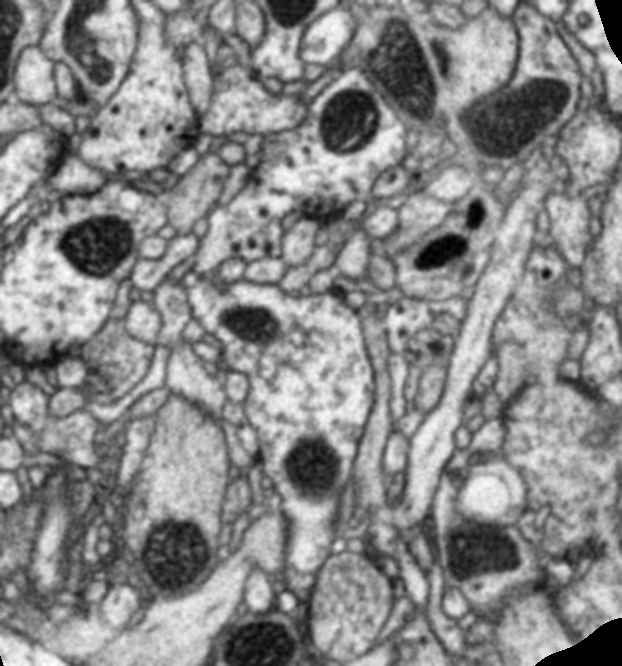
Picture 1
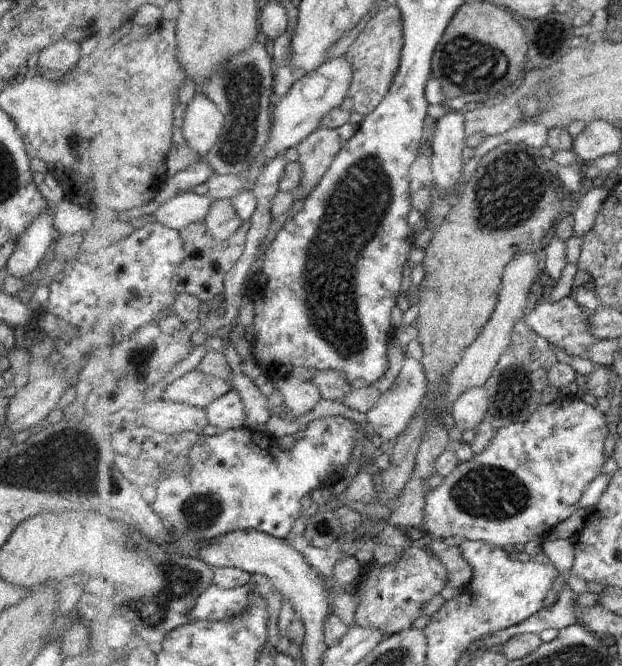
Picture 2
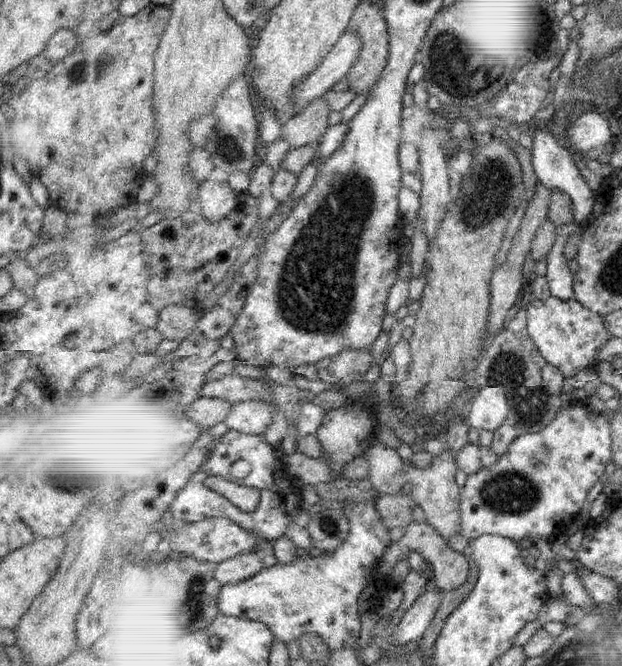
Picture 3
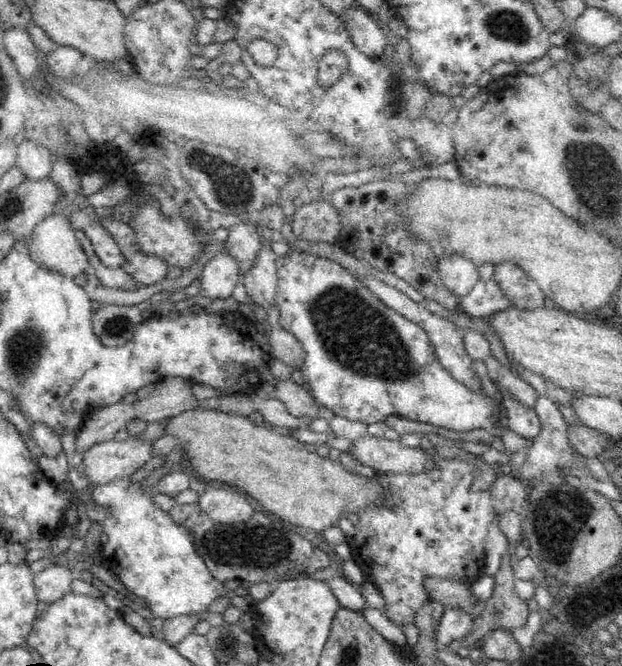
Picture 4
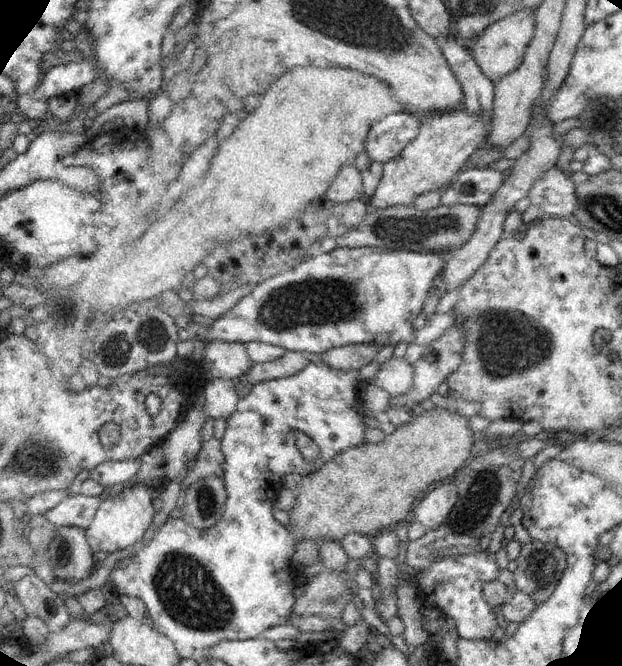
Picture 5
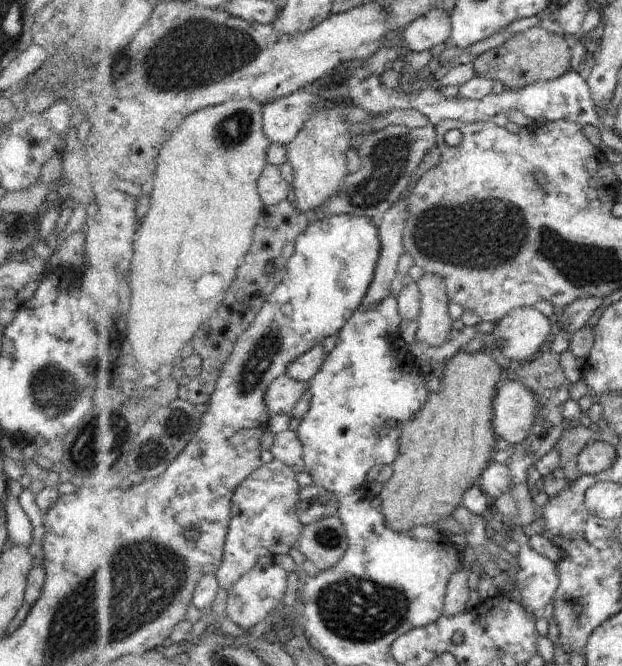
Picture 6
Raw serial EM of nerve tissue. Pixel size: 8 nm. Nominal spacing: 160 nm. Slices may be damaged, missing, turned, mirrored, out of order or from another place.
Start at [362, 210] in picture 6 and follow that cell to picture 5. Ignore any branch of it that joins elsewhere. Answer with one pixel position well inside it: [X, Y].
[446, 229]

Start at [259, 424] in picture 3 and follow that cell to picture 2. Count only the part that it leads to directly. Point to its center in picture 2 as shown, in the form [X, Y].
[229, 413]

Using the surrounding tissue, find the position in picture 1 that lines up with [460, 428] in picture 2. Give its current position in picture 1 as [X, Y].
[138, 296]

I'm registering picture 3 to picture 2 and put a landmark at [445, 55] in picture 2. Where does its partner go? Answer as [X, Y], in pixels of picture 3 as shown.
[426, 50]

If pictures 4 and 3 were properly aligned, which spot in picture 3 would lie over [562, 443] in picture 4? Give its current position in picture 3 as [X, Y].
[392, 72]

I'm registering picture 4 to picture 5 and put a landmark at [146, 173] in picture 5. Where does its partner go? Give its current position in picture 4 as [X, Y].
[367, 116]

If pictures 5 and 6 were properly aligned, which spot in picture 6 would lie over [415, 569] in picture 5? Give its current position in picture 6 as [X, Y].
[519, 482]

